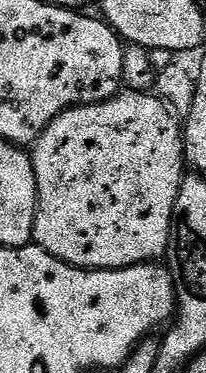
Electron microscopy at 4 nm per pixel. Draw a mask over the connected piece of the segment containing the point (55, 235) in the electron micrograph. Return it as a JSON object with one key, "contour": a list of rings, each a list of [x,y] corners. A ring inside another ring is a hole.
{"contour":[[[130,47],[124,55],[124,71],[122,80],[125,88],[149,89],[149,93],[130,93],[120,91],[112,99],[101,101],[95,105],[78,105],[74,109],[66,109],[34,142],[32,156],[34,158],[34,174],[36,175],[36,187],[38,188],[38,210],[34,220],[33,240],[43,249],[48,251],[56,259],[60,259],[69,265],[75,265],[77,269],[123,269],[143,263],[154,263],[165,258],[166,250],[170,248],[170,226],[174,223],[174,204],[178,198],[178,192],[182,186],[184,170],[182,170],[182,129],[178,126],[179,118],[172,112],[170,106],[159,96],[150,90],[155,88],[155,74],[150,73],[151,54],[145,49]]]}

